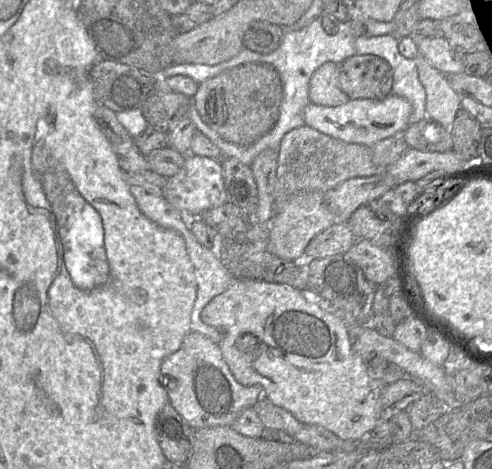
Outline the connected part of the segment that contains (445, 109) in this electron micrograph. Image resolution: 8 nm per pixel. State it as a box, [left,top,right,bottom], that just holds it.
[417,58,461,130]

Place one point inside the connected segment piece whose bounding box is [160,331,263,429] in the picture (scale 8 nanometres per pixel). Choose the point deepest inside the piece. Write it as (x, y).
(200, 386)

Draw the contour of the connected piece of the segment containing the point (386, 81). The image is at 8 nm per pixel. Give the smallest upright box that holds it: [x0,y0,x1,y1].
[339,55,393,100]

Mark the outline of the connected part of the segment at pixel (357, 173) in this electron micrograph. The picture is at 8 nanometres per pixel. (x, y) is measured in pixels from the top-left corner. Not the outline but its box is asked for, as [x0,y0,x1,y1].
[275,125,380,214]

